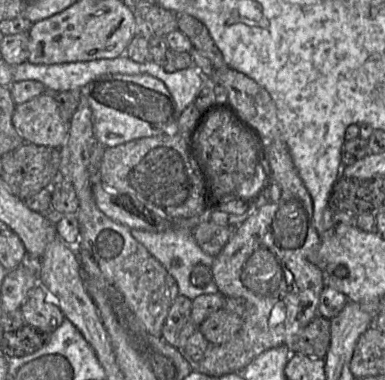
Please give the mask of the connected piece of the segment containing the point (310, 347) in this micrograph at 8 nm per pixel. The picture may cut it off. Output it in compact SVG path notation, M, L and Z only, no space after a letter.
M316 316L294 339L290 346L291 354L296 352L324 358L330 346L330 339L330 320Z

